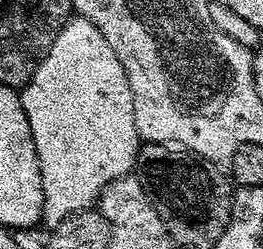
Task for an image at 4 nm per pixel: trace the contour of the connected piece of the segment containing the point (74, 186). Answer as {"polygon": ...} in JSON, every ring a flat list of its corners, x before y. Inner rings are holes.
{"polygon":[[72,17,59,29,47,55,39,61,27,85,22,87,21,97,37,148,43,189,42,221,48,222,48,227,55,227,63,218,92,207,109,183,128,177,135,170,141,139,133,120,129,80,121,60,117,60,117,52,109,48,109,40,101,36,88,18]]}

